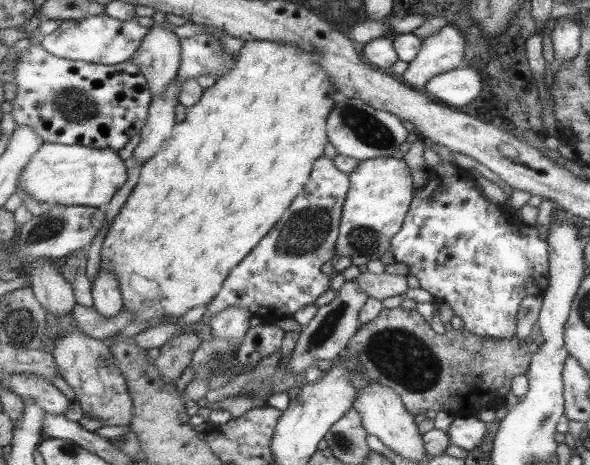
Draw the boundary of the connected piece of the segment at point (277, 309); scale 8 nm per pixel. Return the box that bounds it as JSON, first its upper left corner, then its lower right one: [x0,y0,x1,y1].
[200,156,351,326]

